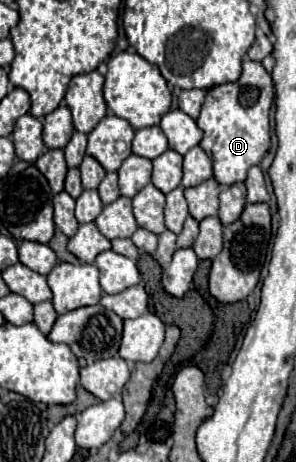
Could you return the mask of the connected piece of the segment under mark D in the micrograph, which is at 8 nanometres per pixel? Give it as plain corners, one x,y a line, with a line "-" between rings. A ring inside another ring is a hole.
244,59
242,77
234,83
212,87
206,93
206,101
196,119
204,131
200,147
210,155
214,165
214,177
222,187
230,187
246,179
252,165
258,165
264,153
270,149
270,107
274,101
274,83
262,63

